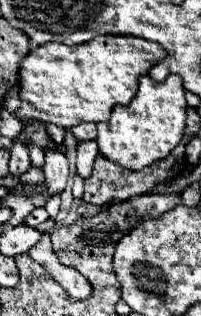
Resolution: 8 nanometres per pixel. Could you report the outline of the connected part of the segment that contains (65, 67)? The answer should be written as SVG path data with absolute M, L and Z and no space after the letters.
M126 35L94 37L92 41L74 47L62 43L38 47L24 57L20 67L22 105L16 111L16 117L32 117L66 129L84 121L108 121L112 107L128 105L136 97L138 77L148 75L162 57L166 57L166 51L158 43Z

